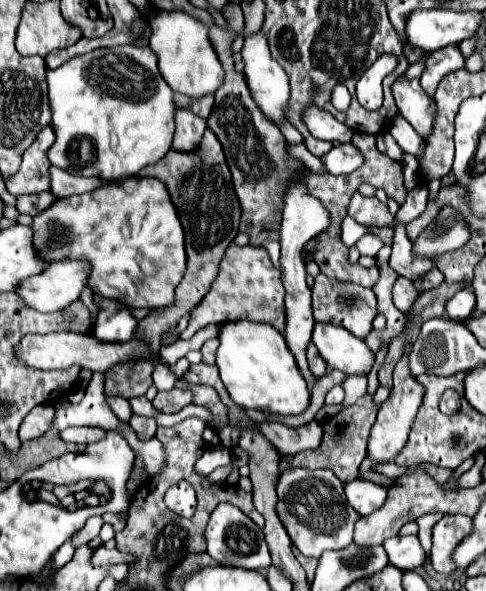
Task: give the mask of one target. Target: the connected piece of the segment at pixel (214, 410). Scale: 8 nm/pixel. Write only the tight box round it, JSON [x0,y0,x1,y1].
[175,379,227,431]

